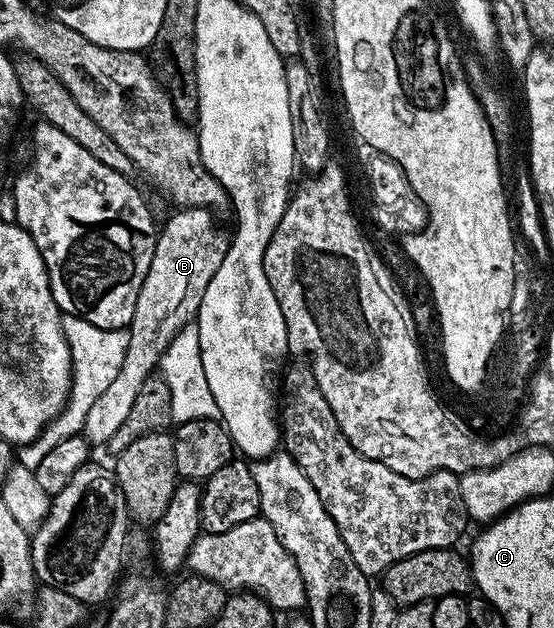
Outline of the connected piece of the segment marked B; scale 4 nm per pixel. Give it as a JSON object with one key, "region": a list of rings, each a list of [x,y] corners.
{"region":[[[188,207],[178,209],[173,212],[175,215],[167,221],[166,224],[161,224],[158,232],[158,240],[154,246],[152,253],[152,265],[148,265],[148,277],[144,277],[144,285],[140,285],[140,297],[136,297],[136,309],[132,313],[132,321],[129,325],[130,340],[128,341],[128,353],[124,353],[124,365],[120,365],[120,373],[116,373],[116,378],[110,382],[108,389],[104,389],[104,393],[100,393],[100,398],[92,405],[92,409],[88,409],[88,417],[84,417],[84,425],[82,426],[81,434],[84,436],[87,443],[91,445],[109,444],[112,433],[116,433],[116,429],[120,429],[120,425],[124,425],[124,420],[127,419],[128,413],[132,413],[132,405],[136,405],[136,397],[140,397],[140,388],[144,386],[144,381],[151,378],[155,374],[156,368],[161,364],[162,355],[168,349],[168,345],[176,337],[176,333],[180,333],[180,329],[184,329],[184,325],[195,322],[200,305],[204,301],[204,289],[208,289],[208,281],[212,281],[216,269],[220,269],[220,261],[224,261],[224,253],[228,246],[227,236],[222,236],[220,228],[214,224],[214,219],[209,210],[204,207]]]}

